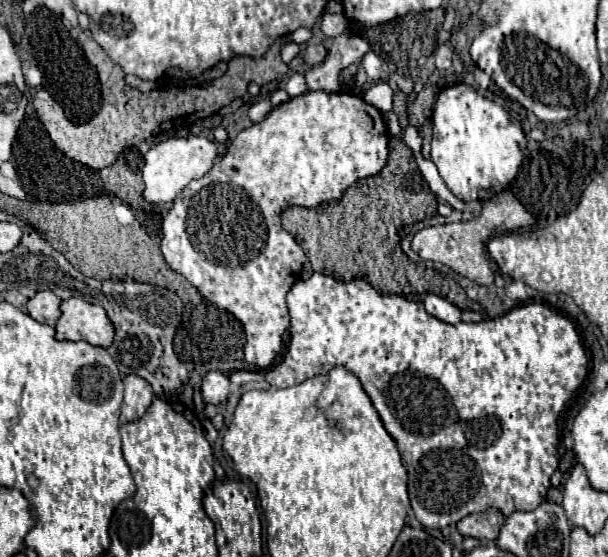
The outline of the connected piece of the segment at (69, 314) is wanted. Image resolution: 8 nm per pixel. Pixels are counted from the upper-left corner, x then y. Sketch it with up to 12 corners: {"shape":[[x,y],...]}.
{"shape":[[83,298],[61,302],[57,340],[107,348],[113,324]]}

